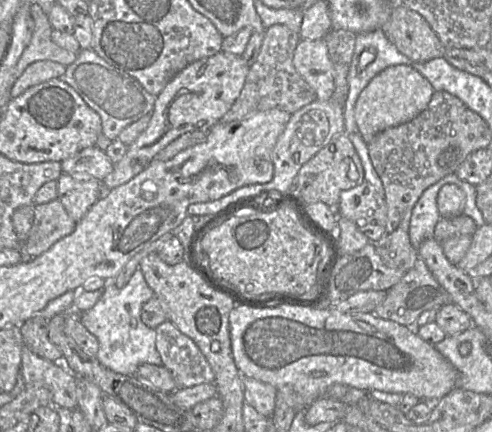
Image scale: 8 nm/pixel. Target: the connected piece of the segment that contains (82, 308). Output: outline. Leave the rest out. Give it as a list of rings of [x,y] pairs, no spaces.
[[[137,268],[128,283],[121,289],[115,285],[115,278],[104,279],[104,287],[95,291],[80,289],[73,300],[73,310],[80,313],[83,325],[97,337],[98,361],[114,372],[136,376],[142,364],[161,365],[161,356],[156,349],[156,330],[141,320],[144,303],[154,296],[142,271]]]

